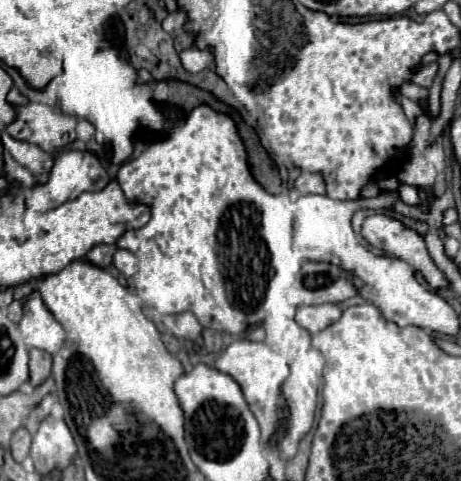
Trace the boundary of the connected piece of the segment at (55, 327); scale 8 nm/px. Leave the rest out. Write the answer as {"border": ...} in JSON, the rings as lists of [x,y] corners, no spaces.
{"border":[[[37,291],[25,301],[23,319],[19,323],[19,329],[29,347],[43,349],[51,355],[55,355],[65,341],[65,331],[61,323],[57,323],[57,319],[45,307]]]}

